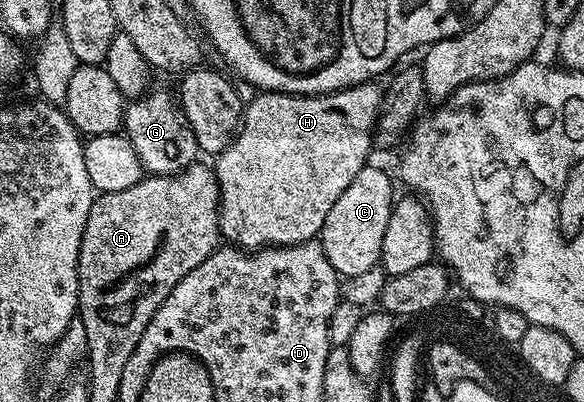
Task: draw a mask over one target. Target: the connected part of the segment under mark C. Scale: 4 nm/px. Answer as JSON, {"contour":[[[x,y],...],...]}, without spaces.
{"contour":[[[368,166],[349,182],[341,198],[333,202],[333,210],[325,217],[325,226],[318,234],[317,243],[325,250],[329,266],[341,278],[365,274],[365,270],[379,264],[381,242],[385,242],[385,226],[389,226],[391,205],[397,199],[397,191],[391,180],[379,168]]]}

